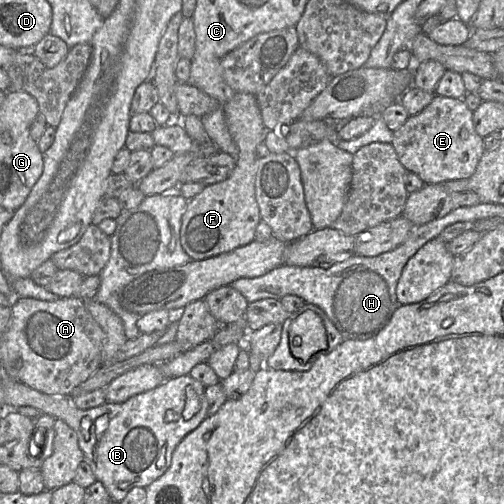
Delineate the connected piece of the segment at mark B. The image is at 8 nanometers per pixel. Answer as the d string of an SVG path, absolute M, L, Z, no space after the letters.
M4 373L4 378L2 379L2 389L4 391L4 406L6 409L13 409L13 408L20 408L20 407L35 407L42 414L49 414L53 416L55 419L61 419L64 422L66 422L77 434L79 447L81 448L84 454L84 461L86 461L91 466L91 469L95 474L96 479L101 483L103 483L103 485L106 487L111 497L111 501L117 501L119 503L126 497L129 491L134 487L146 488L156 479L161 477L170 467L172 462L172 454L175 448L177 447L177 445L182 441L182 439L187 434L189 434L191 431L196 429L202 423L202 421L205 420L206 417L208 416L207 414L208 402L205 396L206 387L200 381L194 379L189 374L166 379L163 383L161 383L157 387L151 390L148 390L146 392L137 394L135 396L132 396L131 398L127 399L125 402L122 402L122 403L105 402L102 405L99 405L97 407L90 408L87 410L82 410L77 408L73 404L73 399L70 396L55 396L55 395L48 395L48 394L41 393L21 383L17 379L7 379L7 376L5 375L5 373Z

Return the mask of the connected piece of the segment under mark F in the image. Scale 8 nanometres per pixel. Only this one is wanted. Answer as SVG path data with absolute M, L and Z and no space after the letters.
M236 92L234 96L227 101L226 103L222 104L223 105L223 110L225 114L225 119L226 119L226 124L229 130L229 133L234 140L235 144L237 145L238 148L238 154L236 157L236 164L235 167L230 174L230 176L218 183L206 185L205 188L197 194L195 197L193 197L191 200L189 200L186 210L182 216L182 222L181 222L181 228L180 228L180 241L181 241L181 246L183 250L190 256L190 258L194 260L204 260L213 256L217 256L221 253L224 252L229 252L232 251L240 246L244 246L246 244L249 244L253 240L255 240L255 231L258 223L261 221L260 217L260 210L258 203L256 201L256 196L255 196L255 179L256 179L256 173L257 173L257 168L258 168L258 158L262 155L263 153L263 142L264 138L266 135L266 127L263 124L262 117L261 117L261 110L259 107L259 104L257 102L256 97L253 94L250 93L244 93L244 92Z

